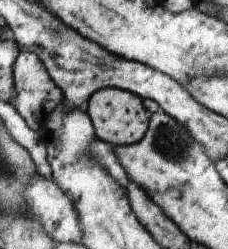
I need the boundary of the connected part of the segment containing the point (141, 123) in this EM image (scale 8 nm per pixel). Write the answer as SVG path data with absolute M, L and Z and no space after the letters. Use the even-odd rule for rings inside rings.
M100 89L86 103L85 109L95 125L97 138L115 146L142 141L150 125L150 113L143 105L143 99L124 89Z

